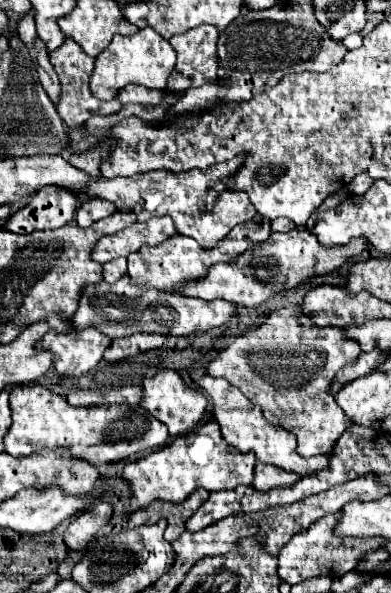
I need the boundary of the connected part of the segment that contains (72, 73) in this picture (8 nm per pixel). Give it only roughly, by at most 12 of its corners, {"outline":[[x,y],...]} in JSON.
{"outline":[[66,39],[50,53],[62,91],[56,111],[76,129],[92,115],[120,109],[98,101],[88,77],[94,59]]}

